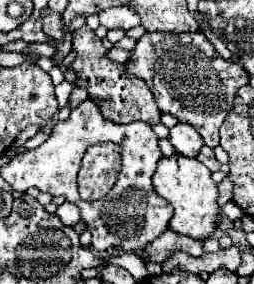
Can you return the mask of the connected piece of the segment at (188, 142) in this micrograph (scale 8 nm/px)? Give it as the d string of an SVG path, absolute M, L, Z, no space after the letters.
M179 123L171 129L169 141L185 157L197 157L199 149L203 147L203 139L199 137L199 133L195 129L191 129L191 125L183 125L183 123Z

